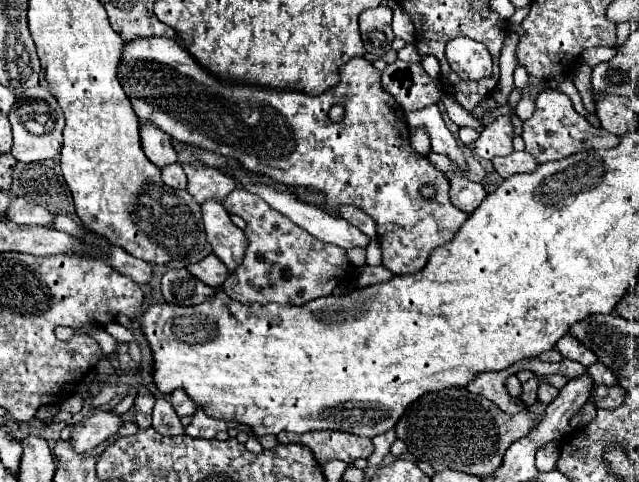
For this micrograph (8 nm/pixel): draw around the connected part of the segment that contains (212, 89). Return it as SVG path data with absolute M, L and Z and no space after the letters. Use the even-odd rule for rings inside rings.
M137 37L135 41L125 41L117 67L117 77L139 121L151 121L181 143L231 157L247 171L267 175L277 183L317 191L325 195L323 209L333 217L339 217L337 209L341 205L363 209L377 223L383 267L395 275L415 273L425 267L427 257L435 247L445 245L455 237L469 215L451 205L447 177L441 175L425 155L415 153L409 145L405 111L381 87L381 71L367 59L355 57L339 69L339 75L341 83L317 97L297 91L269 91L265 87L223 83L217 77L211 77L179 41L165 37ZM335 103L345 105L345 117L339 123L329 121L329 109ZM425 183L433 183L437 189L437 195L431 201L423 199L419 193Z

